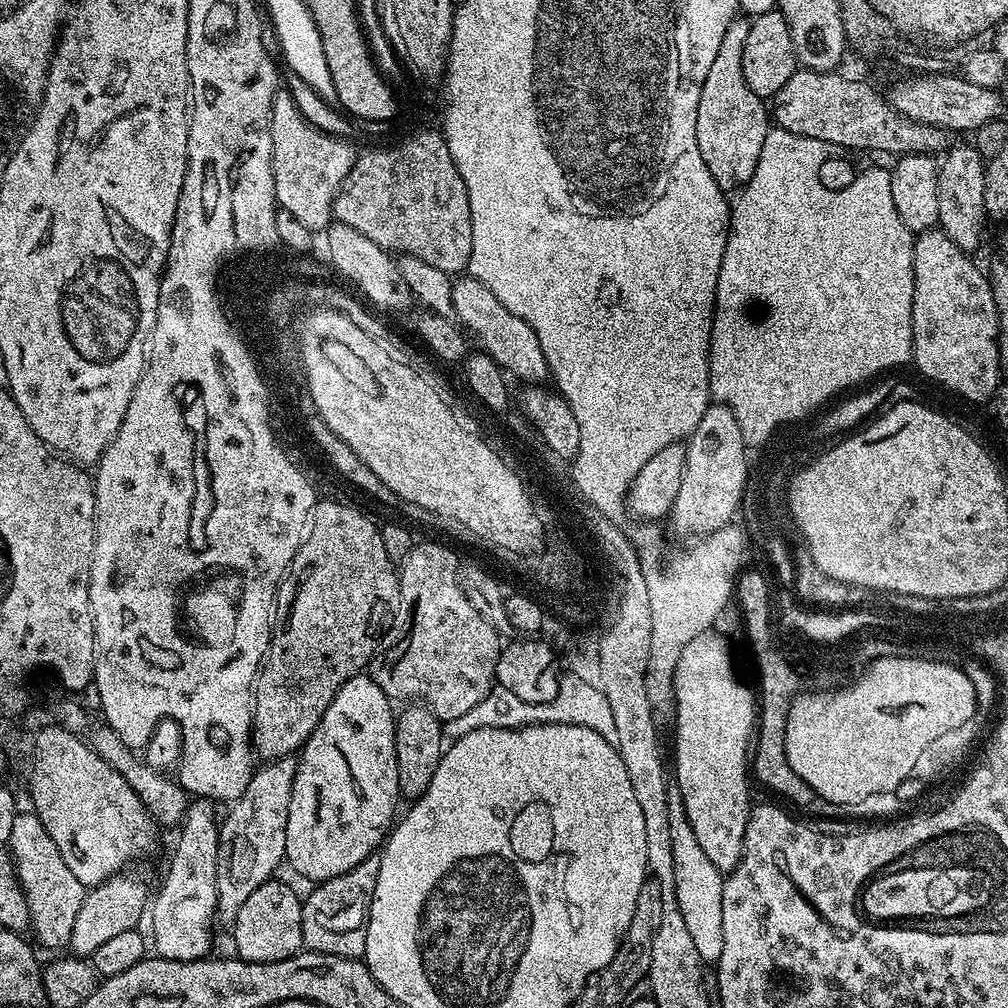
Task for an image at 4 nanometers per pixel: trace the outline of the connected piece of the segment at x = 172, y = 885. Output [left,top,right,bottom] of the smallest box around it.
[150,798,220,960]

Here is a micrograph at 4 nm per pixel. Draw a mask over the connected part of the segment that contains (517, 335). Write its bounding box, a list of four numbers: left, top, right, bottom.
[452,274,549,386]

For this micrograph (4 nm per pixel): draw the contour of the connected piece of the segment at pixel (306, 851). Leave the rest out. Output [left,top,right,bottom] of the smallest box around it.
[284,676,401,882]

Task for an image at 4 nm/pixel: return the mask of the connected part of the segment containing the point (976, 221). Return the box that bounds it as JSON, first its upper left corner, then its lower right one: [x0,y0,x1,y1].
[936,143,986,253]

